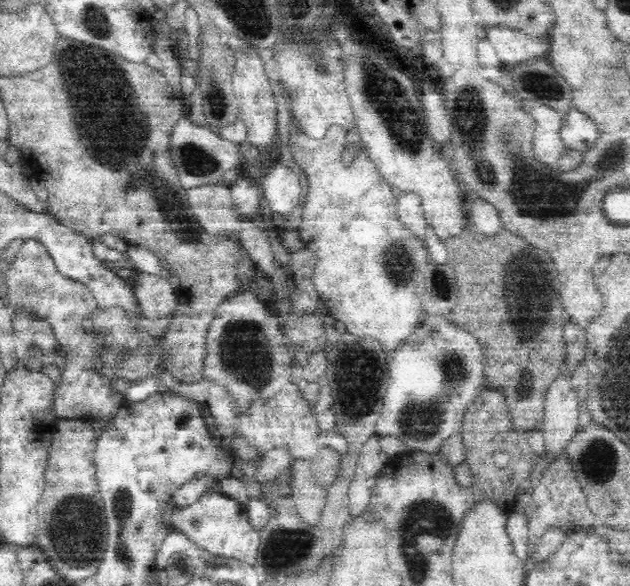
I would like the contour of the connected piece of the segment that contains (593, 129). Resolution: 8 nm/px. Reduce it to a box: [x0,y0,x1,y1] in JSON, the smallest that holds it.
[562,109,600,152]

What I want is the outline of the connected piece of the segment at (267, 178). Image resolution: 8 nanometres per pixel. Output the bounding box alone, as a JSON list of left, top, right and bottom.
[261,164,302,215]

